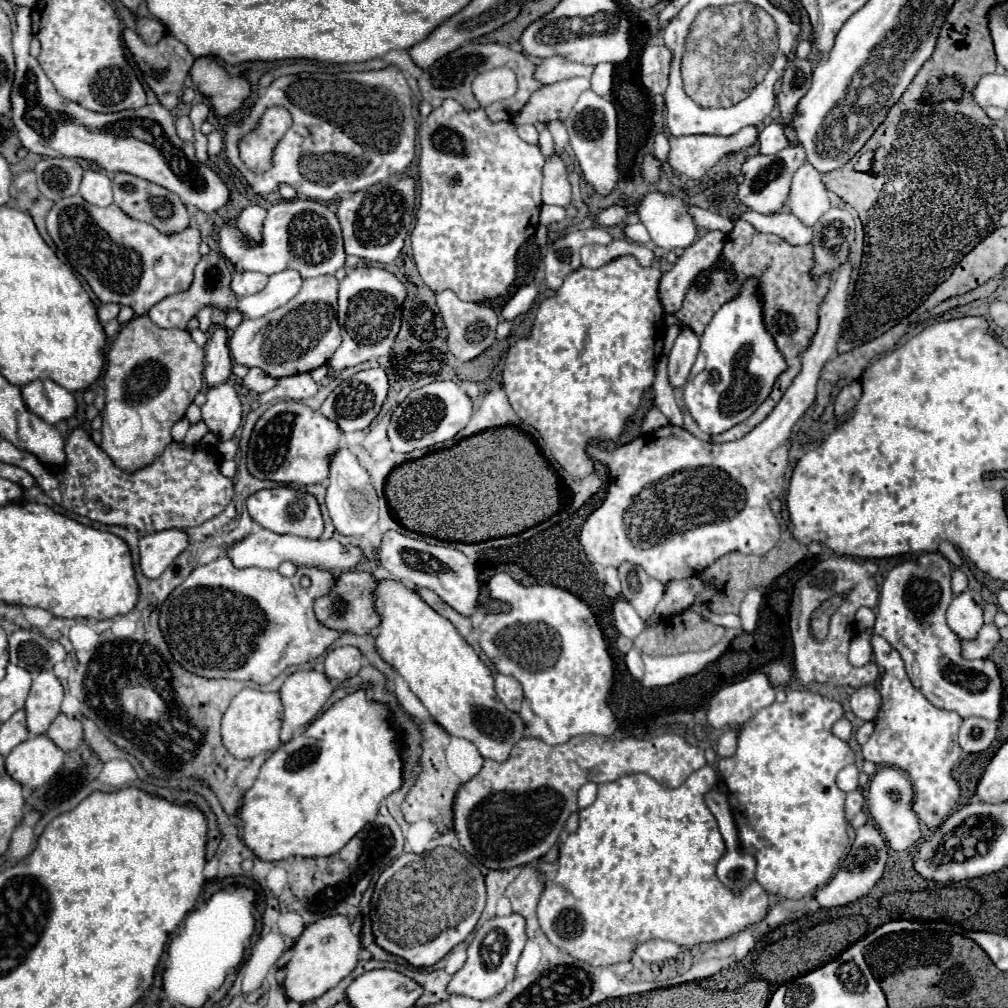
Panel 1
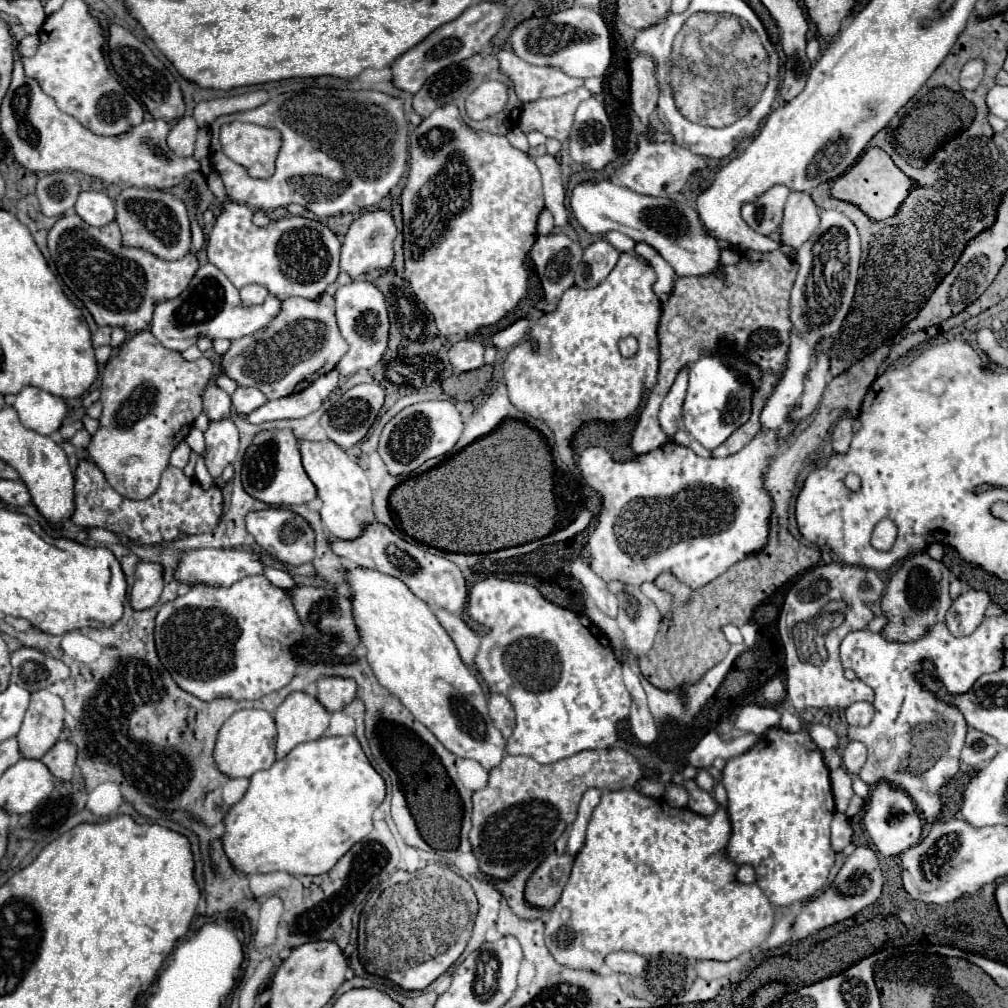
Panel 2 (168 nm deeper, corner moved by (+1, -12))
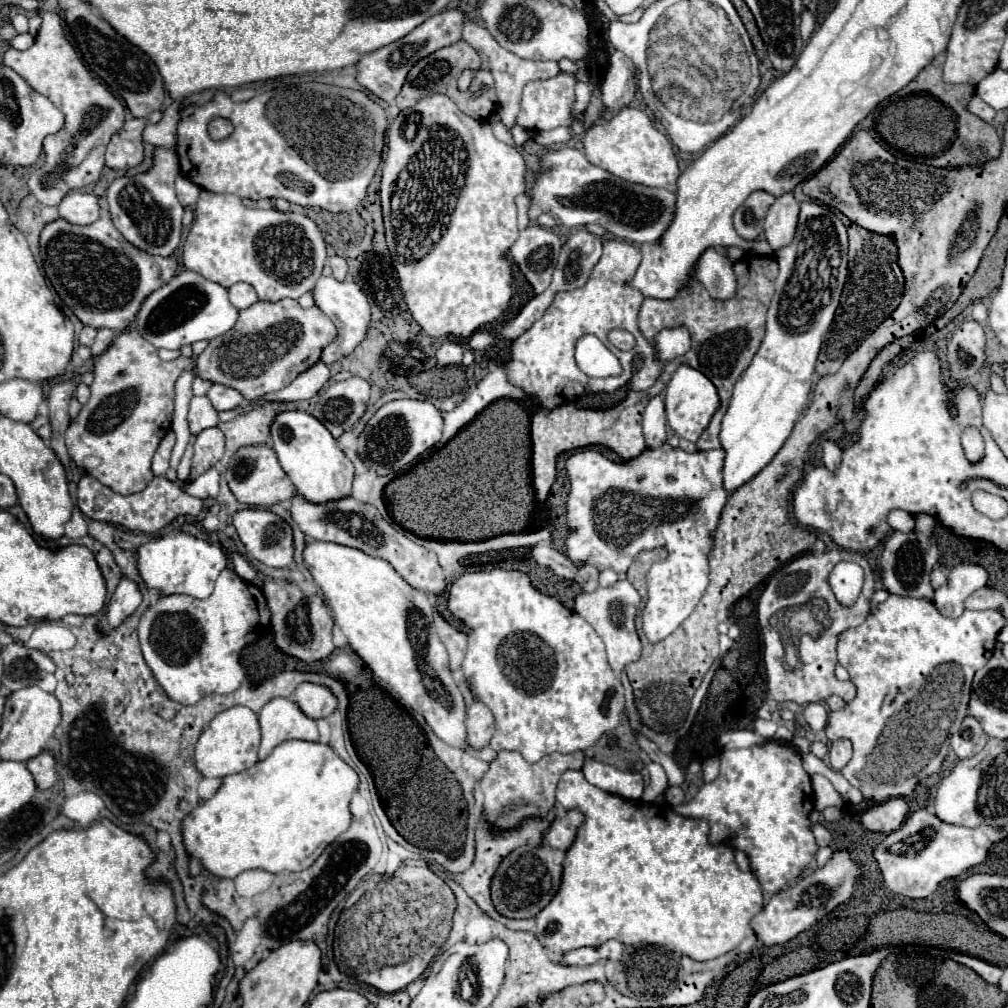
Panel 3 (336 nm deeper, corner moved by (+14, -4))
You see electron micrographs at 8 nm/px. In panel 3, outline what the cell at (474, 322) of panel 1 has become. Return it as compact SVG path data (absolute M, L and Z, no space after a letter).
M444 341L440 349L436 351L437 366L442 368L448 365L460 365L462 363L464 349L454 341Z

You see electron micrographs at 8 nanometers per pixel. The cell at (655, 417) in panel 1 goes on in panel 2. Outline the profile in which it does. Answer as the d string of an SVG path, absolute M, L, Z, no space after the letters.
M743 251L741 261L737 265L725 267L725 281L715 275L707 277L679 277L675 283L675 289L671 293L671 299L663 305L663 315L659 321L658 338L660 350L660 364L657 384L651 391L645 409L639 415L637 427L633 431L631 449L635 455L649 453L653 449L659 449L667 437L659 427L657 413L661 407L661 401L669 393L679 369L695 363L701 355L715 355L719 345L727 343L733 347L735 355L741 361L751 361L761 371L761 383L757 387L757 393L751 397L751 417L745 425L735 429L731 437L715 447L711 453L713 457L727 457L743 449L757 433L759 433L759 413L771 395L779 375L781 367L785 363L787 351L789 351L789 293L797 275L797 263L795 259L787 257L783 251L773 253L755 253L755 251Z

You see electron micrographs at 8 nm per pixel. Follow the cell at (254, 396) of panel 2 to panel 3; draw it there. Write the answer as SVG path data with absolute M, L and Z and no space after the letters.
M212 385L206 395L210 397L214 409L218 409L218 411L234 409L234 407L238 407L238 405L244 405L244 401L246 401L242 393L238 393L236 389L224 387L224 385Z

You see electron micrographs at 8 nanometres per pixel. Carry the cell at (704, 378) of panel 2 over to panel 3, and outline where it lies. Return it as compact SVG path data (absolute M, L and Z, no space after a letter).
M680 365L674 371L668 387L664 389L664 403L666 403L668 425L672 427L672 431L678 437L684 437L692 443L698 441L698 437L708 427L712 415L720 409L720 397L718 397L718 389L714 387L714 383L704 373L692 369L690 365Z

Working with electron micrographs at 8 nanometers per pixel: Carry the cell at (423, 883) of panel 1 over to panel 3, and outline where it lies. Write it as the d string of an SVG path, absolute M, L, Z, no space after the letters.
M406 865L390 877L372 875L354 893L350 893L344 905L334 931L334 959L342 973L356 975L356 979L380 989L382 993L400 991L426 971L434 955L446 943L452 929L454 911L454 891L426 865Z

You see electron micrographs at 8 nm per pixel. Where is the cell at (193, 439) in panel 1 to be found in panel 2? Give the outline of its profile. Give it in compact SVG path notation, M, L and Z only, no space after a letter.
M183 441L183 443L179 443L179 445L173 449L173 453L171 453L171 465L173 465L173 467L183 469L183 467L185 467L185 463L187 463L187 459L189 459L189 453L191 453L189 445L187 445L185 441Z

